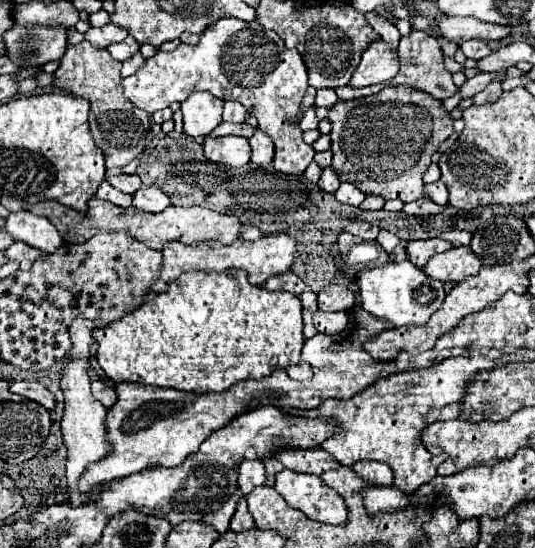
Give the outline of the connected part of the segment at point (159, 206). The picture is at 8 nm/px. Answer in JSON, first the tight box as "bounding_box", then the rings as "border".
{"bounding_box":[133,187,169,213],"border":[[[141,187],[139,191],[133,193],[133,207],[141,209],[141,211],[149,211],[149,213],[159,213],[165,207],[169,207],[169,199],[167,195],[159,189],[159,187]]]}

